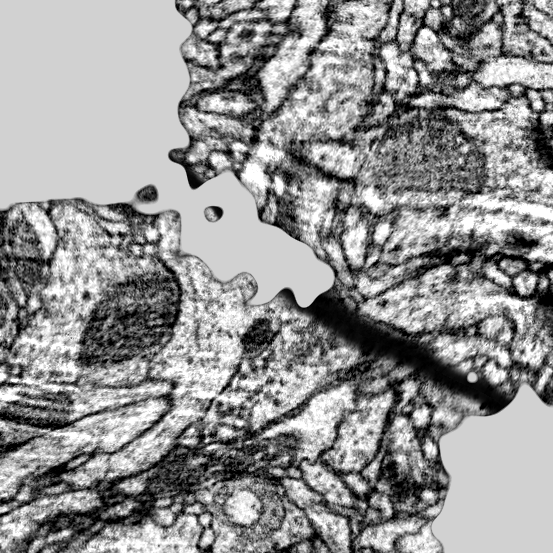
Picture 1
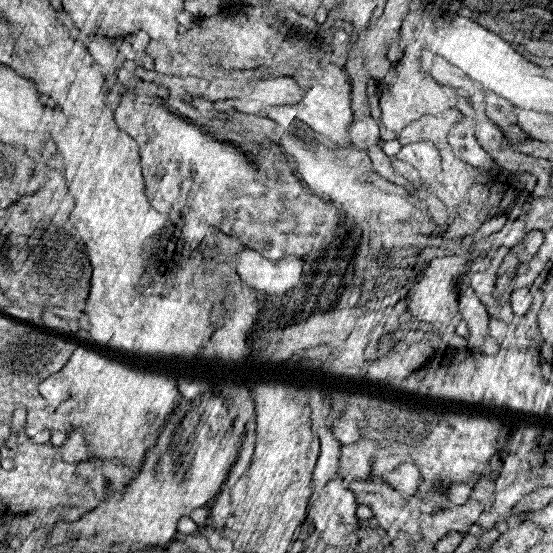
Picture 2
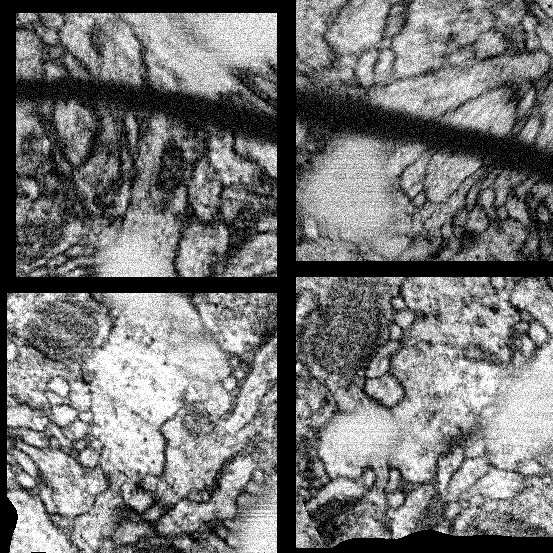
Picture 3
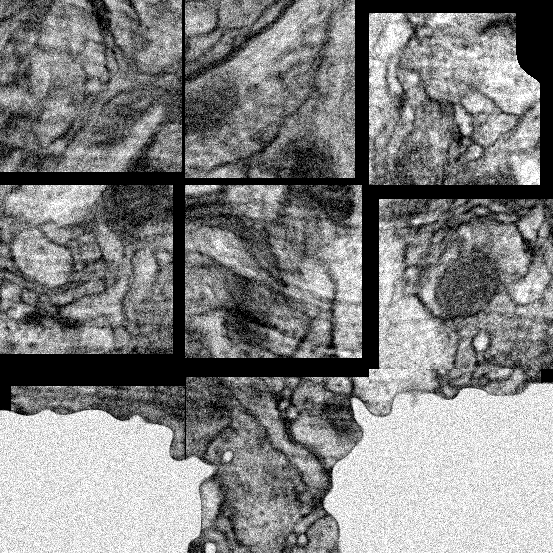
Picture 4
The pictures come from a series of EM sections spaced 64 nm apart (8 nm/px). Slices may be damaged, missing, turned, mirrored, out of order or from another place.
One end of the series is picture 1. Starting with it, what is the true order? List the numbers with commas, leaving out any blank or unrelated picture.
1, 2, 4, 3

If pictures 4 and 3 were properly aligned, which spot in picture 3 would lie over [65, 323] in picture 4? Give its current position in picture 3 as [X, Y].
[437, 251]

